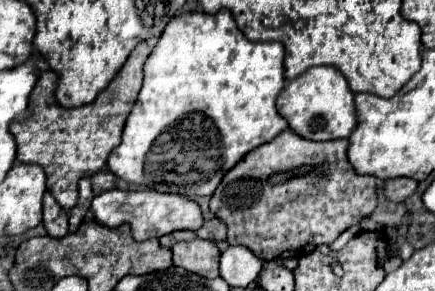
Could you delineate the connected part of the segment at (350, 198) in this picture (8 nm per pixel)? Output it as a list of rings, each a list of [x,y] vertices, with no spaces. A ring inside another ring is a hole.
[[[284,130],[272,142],[254,148],[238,162],[238,166],[226,172],[216,192],[212,194],[210,210],[228,226],[228,244],[246,246],[264,262],[278,258],[298,260],[322,244],[332,244],[344,230],[372,214],[378,204],[376,178],[360,176],[362,174],[352,170],[352,164],[348,160],[348,140],[314,142],[298,136],[292,130]],[[286,174],[290,174],[288,178],[292,178],[286,188],[288,194],[280,194],[278,184],[284,180]]]

